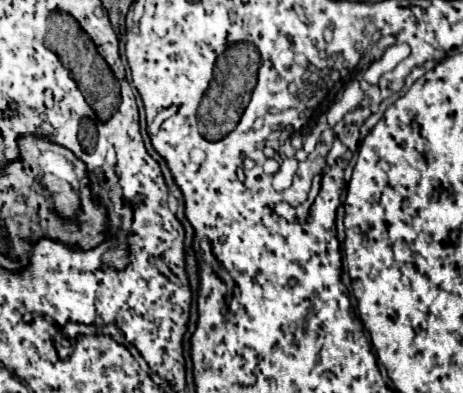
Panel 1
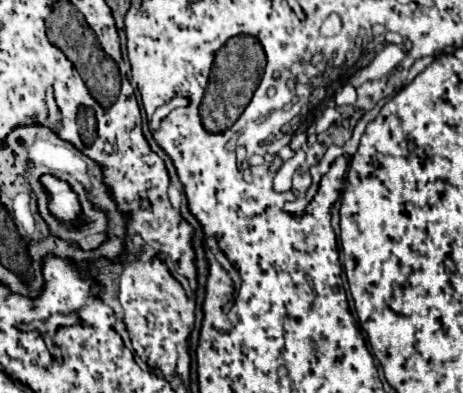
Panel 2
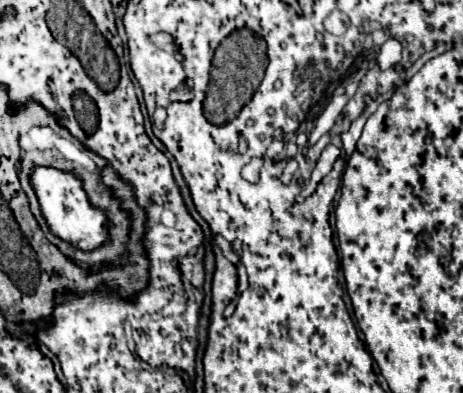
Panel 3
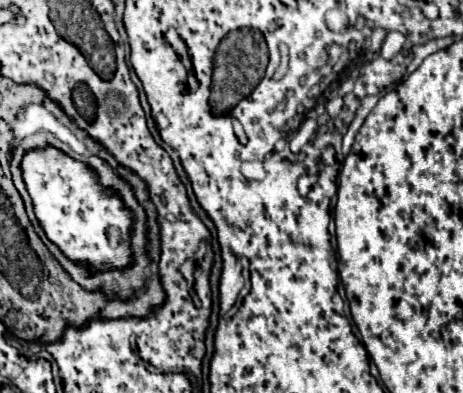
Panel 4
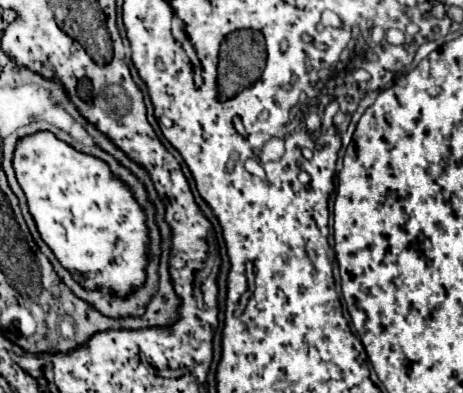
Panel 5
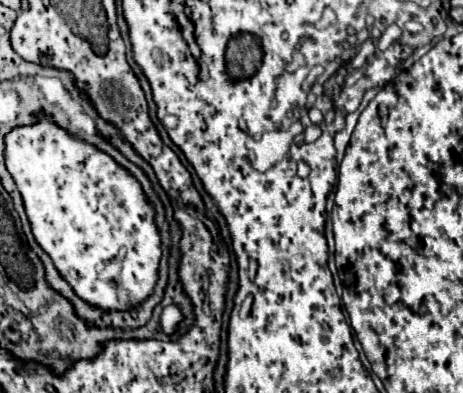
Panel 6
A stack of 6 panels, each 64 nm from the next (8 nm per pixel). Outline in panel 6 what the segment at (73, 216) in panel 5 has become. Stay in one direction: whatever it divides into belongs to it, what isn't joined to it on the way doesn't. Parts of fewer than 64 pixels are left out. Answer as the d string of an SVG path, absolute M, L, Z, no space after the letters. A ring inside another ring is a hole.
M40 120L32 126L14 128L6 136L6 168L24 198L34 238L82 300L106 310L126 310L140 304L152 292L162 254L160 236L154 226L154 208L146 202L140 184L110 156Z

